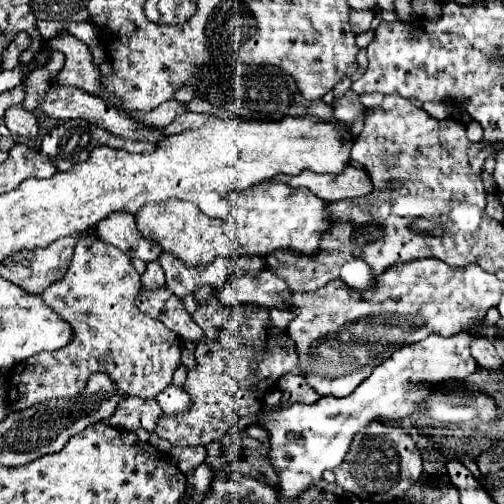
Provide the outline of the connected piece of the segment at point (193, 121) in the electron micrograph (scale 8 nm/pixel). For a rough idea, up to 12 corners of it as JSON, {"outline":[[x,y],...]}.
{"outline":[[188,112],[163,126],[165,136],[181,130],[201,128],[209,117]]}

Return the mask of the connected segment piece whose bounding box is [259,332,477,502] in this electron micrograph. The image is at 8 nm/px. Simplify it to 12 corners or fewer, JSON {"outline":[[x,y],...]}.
{"outline":[[469,332],[429,334],[345,398],[291,404],[259,422],[293,502],[343,462],[381,416],[421,410],[467,378]]}

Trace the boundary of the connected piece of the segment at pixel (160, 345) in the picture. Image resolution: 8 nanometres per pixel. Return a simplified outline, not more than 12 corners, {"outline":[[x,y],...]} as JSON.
{"outline":[[81,238],[41,294],[73,326],[23,362],[11,410],[75,396],[107,372],[155,398],[181,340],[137,310],[129,256]]}

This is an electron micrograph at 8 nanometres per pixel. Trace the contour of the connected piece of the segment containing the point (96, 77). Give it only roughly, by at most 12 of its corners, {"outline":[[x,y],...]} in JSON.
{"outline":[[67,32],[45,46],[65,54],[55,84],[79,86],[127,114],[121,100],[101,84],[89,52]]}

